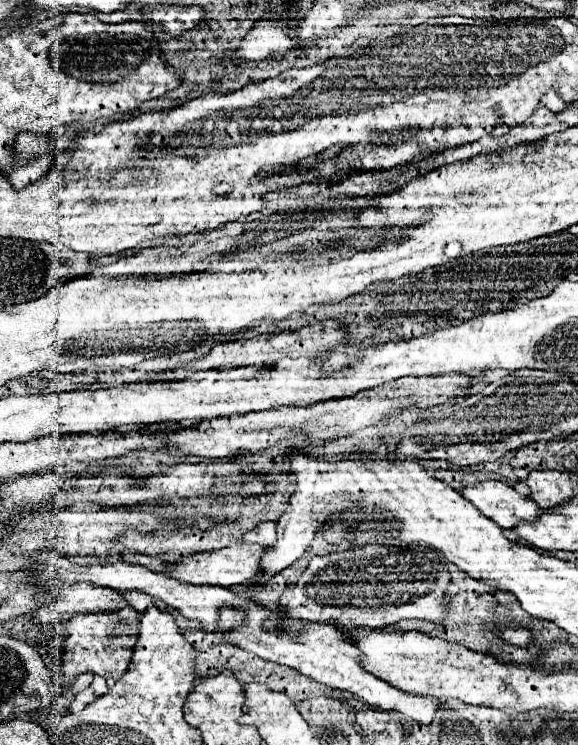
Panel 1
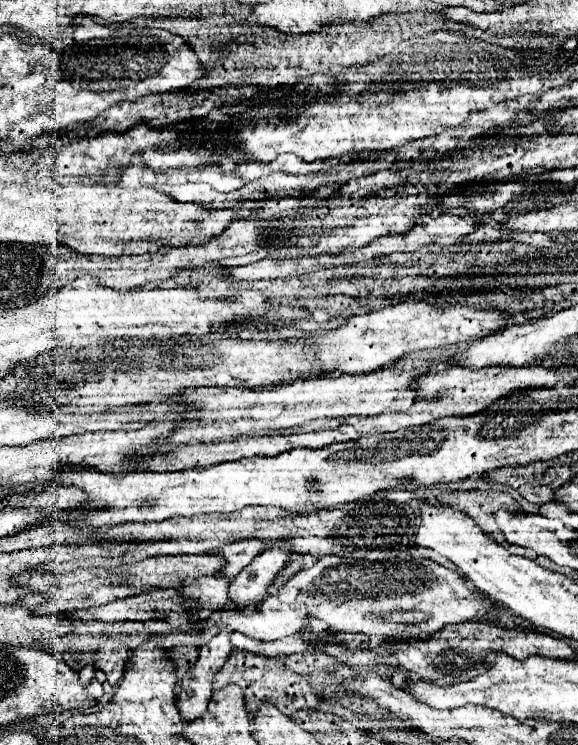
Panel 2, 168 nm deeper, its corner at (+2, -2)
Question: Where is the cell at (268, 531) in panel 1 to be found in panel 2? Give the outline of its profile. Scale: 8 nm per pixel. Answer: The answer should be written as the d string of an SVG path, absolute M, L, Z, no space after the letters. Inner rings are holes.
M238 540L222 548L228 568L224 568L224 576L236 576L244 566L248 566L254 556L258 556L264 548L268 548L268 540Z

